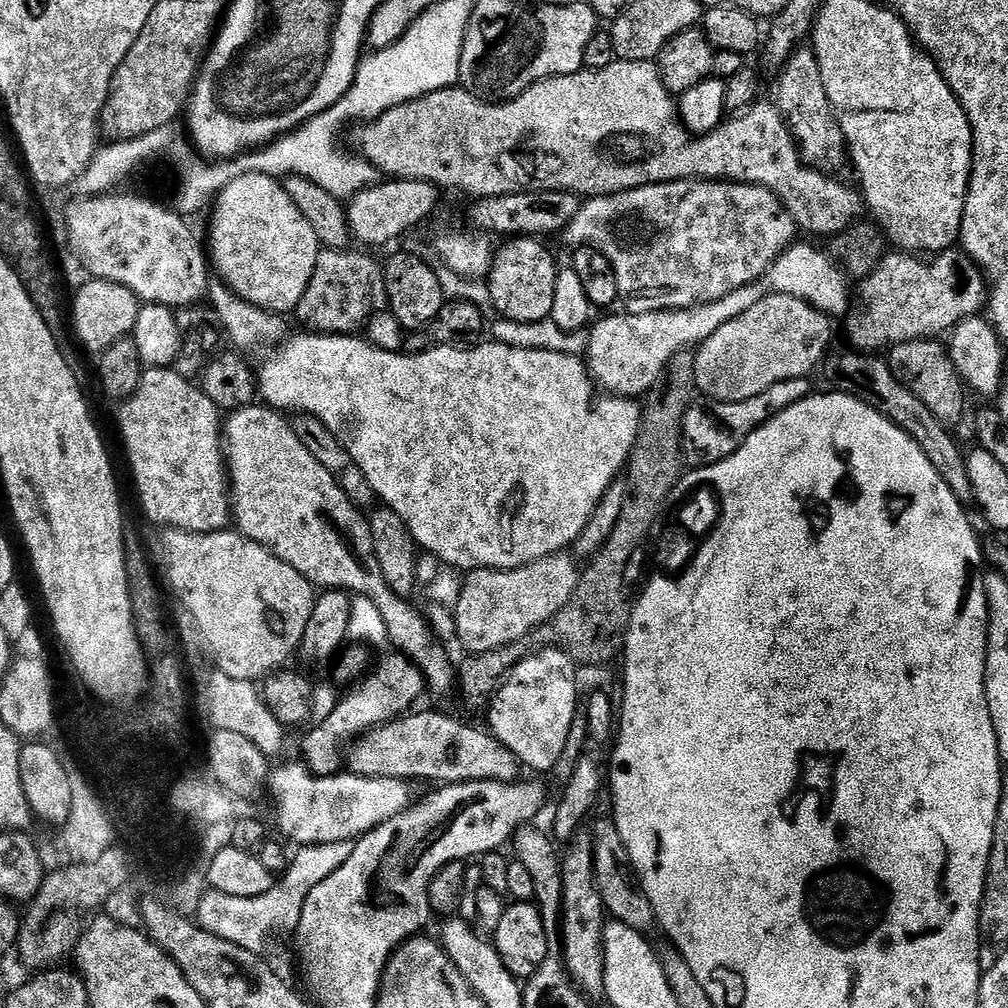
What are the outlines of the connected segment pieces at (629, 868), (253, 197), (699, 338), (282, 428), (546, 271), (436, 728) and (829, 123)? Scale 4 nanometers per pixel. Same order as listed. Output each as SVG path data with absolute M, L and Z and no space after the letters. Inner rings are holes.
M615 819L600 820L596 824L596 828L591 829L592 841L594 842L594 864L596 866L596 881L598 888L604 899L604 907L607 915L611 917L617 924L625 924L630 926L630 930L635 932L651 933L653 927L657 927L658 921L656 911L650 902L650 898L644 892L644 886L640 883L640 878L636 874L636 867L632 865L630 858L630 850L626 850L626 842L622 842L622 834L618 830Z
M261 173L246 174L226 186L215 198L210 215L210 242L208 252L215 273L242 299L276 315L289 315L302 300L313 277L322 245L313 226L307 220L298 220L290 210L284 210L283 183Z
M800 243L789 244L787 250L760 275L759 280L738 290L730 290L726 298L718 298L709 304L699 304L693 308L628 312L624 316L608 316L605 320L596 320L587 333L586 353L586 363L593 381L601 389L604 387L605 393L613 396L643 397L658 383L660 375L675 355L703 344L715 332L722 330L726 322L746 314L746 310L758 306L758 302L762 302L767 296L794 296L813 304L829 318L842 315L852 300L852 292L848 289L849 277L842 268L840 273L839 266L822 249Z
M257 402L251 404L249 408L239 408L236 412L231 413L227 417L226 423L222 428L222 436L226 441L226 467L228 469L228 479L230 481L230 499L232 502L232 518L235 527L241 536L250 538L254 542L258 542L266 550L270 550L278 558L282 558L282 562L286 562L290 566L294 566L294 570L298 570L298 574L302 574L317 589L320 590L343 590L349 594L357 594L359 596L367 596L372 600L378 610L382 613L382 620L386 622L386 630L388 631L388 639L391 647L397 653L403 654L420 668L420 672L425 678L427 687L432 688L436 692L453 691L454 688L454 660L448 657L449 650L444 641L436 636L434 629L429 624L429 617L424 612L420 613L411 603L411 599L394 594L394 590L390 590L390 586L386 582L386 578L382 578L382 566L378 566L378 554L374 554L374 534L372 533L372 525L367 515L363 516L361 505L356 504L348 495L344 487L340 485L334 478L334 474L330 474L330 470L326 470L326 466L322 466L322 462L318 462L318 458L314 458L314 454L310 454L310 450L306 450L306 446L302 446L302 442L298 438L295 427L291 423L288 424L283 420L285 417L281 415L275 408L269 408L263 403Z
M512 238L504 249L495 253L492 271L486 277L486 285L492 299L492 307L505 320L534 323L551 317L554 306L554 288L558 273L556 260L548 253L547 243L536 238Z
M413 711L381 728L371 728L346 753L351 775L395 780L437 780L440 786L465 784L475 780L497 780L514 784L521 779L520 759L502 741L483 727L475 728L444 712Z
M801 46L793 52L790 59L780 69L780 81L776 84L776 97L774 97L775 103L778 105L781 112L784 113L784 119L788 122L788 128L791 129L792 135L796 138L796 143L800 146L800 155L804 157L805 164L817 169L817 170L836 170L832 168L840 168L843 164L846 164L846 141L844 138L844 132L840 129L840 122L836 117L836 111L832 109L832 103L830 98L826 94L826 82L822 82L822 70L818 66L818 58L815 51L811 47Z

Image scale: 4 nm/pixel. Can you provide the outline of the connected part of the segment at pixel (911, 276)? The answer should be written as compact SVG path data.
M904 250L889 251L880 265L870 275L863 277L861 284L864 285L860 292L865 296L864 305L857 310L856 317L848 328L848 336L852 339L851 347L869 354L880 354L902 342L940 338L943 337L943 332L944 335L951 333L957 324L970 319L968 304L976 304L976 309L983 313L985 307L980 304L980 300L987 304L990 300L987 280L980 284L980 296L976 296L976 300L972 300L972 292L968 292L968 300L964 300L964 292L960 292L960 296L956 296L956 292L948 292L948 288L952 288L952 276L956 276L956 272L960 272L960 284L968 288L968 280L964 280L964 268L956 268L956 256L948 256L943 251L935 258L921 258Z

